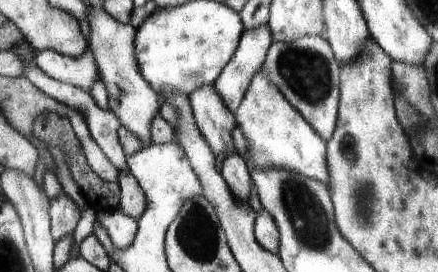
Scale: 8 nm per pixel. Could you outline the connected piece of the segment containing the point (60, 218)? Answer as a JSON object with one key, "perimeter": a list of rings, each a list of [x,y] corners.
{"perimeter":[[[67,193],[50,200],[49,214],[50,229],[56,243],[70,232],[73,232],[79,218],[81,218],[78,205]]]}

